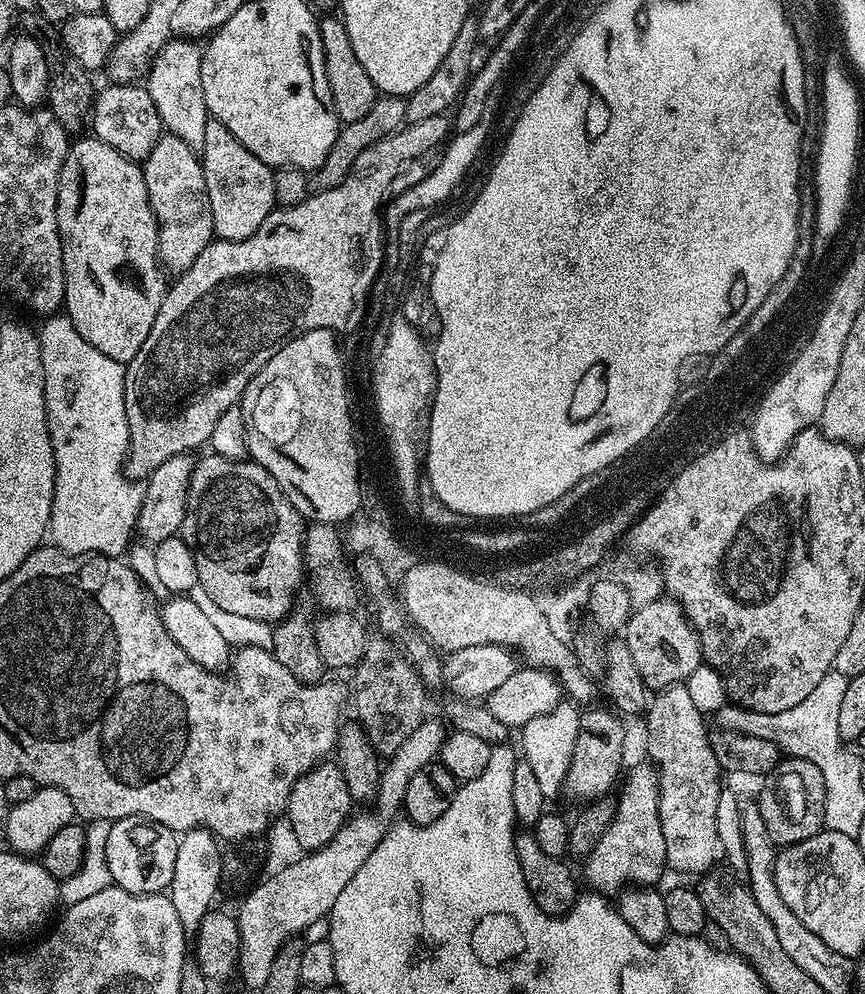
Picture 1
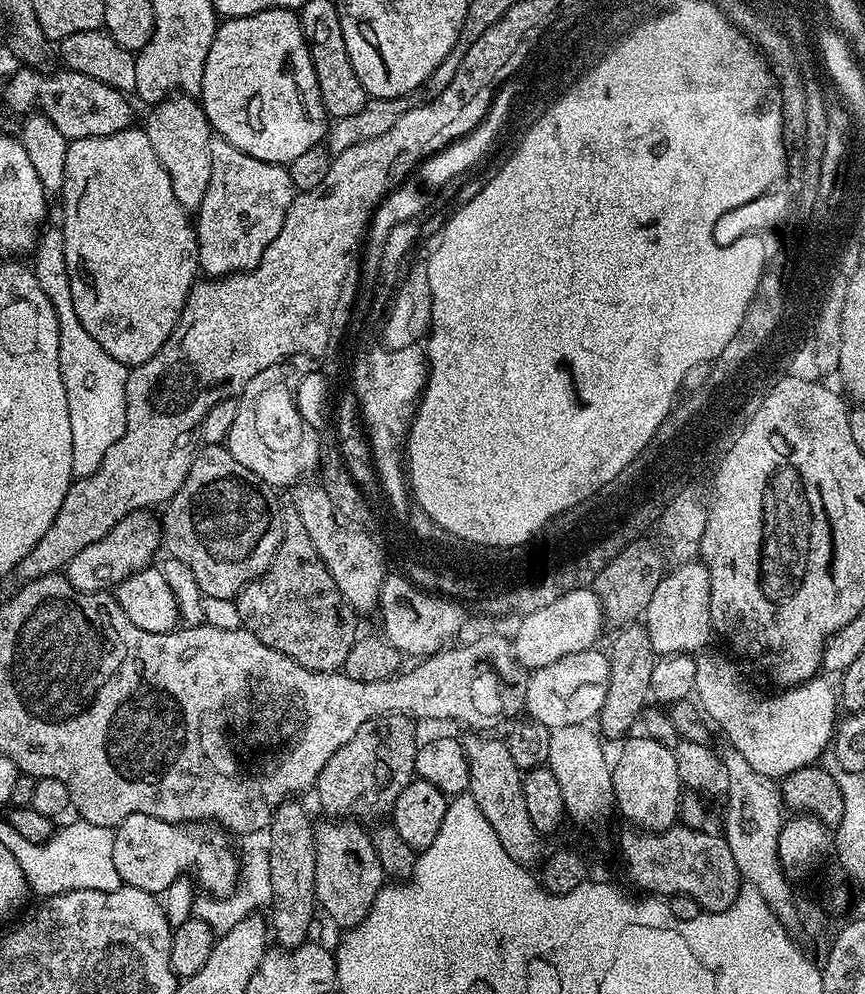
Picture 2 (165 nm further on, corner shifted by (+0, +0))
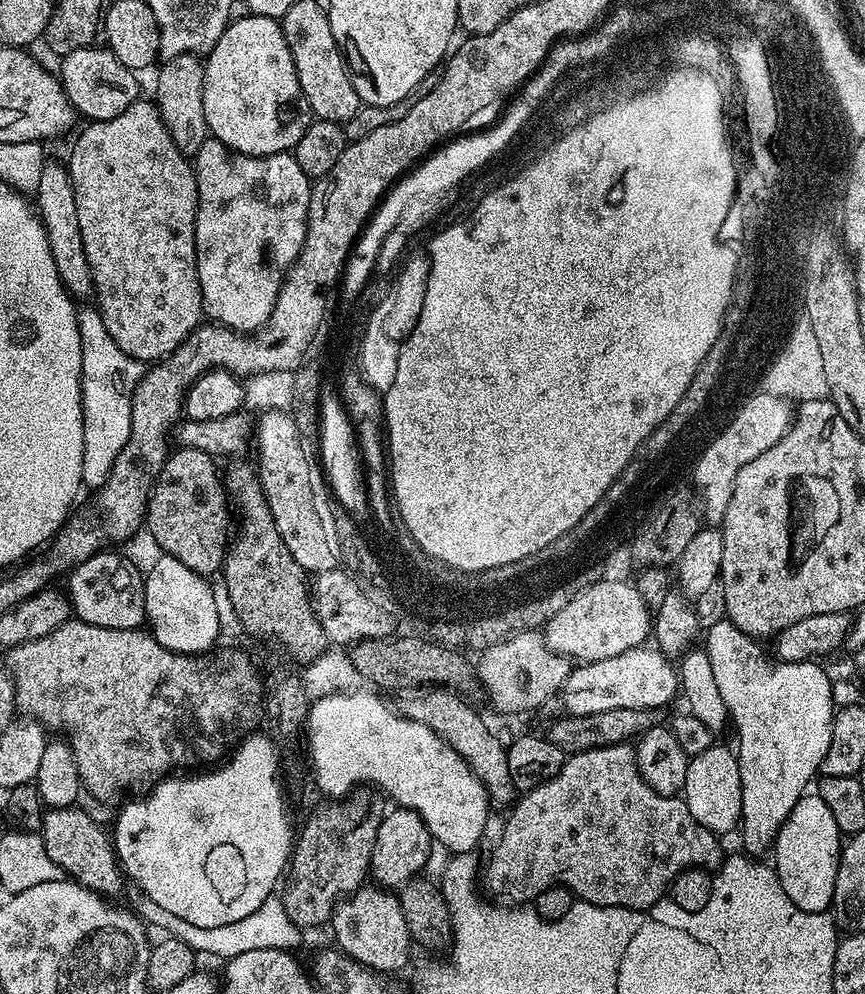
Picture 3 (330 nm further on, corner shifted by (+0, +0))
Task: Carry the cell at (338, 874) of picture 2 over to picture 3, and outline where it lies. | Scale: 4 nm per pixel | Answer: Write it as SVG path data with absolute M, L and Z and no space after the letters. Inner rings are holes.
M361 886L357 892L344 897L333 910L330 929L336 939L335 947L377 974L396 972L407 964L410 945L406 918L402 918L400 897L387 888L368 887Z

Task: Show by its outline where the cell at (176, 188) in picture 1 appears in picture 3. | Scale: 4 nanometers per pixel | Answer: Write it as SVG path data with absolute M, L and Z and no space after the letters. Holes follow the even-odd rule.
M179 56L164 60L156 76L156 108L174 146L189 158L195 157L202 142L210 136L204 113L204 66L205 61L199 56Z

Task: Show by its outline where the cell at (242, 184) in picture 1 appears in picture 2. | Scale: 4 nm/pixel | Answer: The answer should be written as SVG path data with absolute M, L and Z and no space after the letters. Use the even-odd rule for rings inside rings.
M215 134L209 135L208 149L210 150L210 186L206 186L206 196L202 198L202 206L194 216L199 271L208 278L230 276L234 272L249 272L258 266L262 254L266 254L266 246L270 246L270 242L278 238L278 230L282 230L286 210L294 195L290 174L285 165L250 158L250 154L230 146L230 142Z

